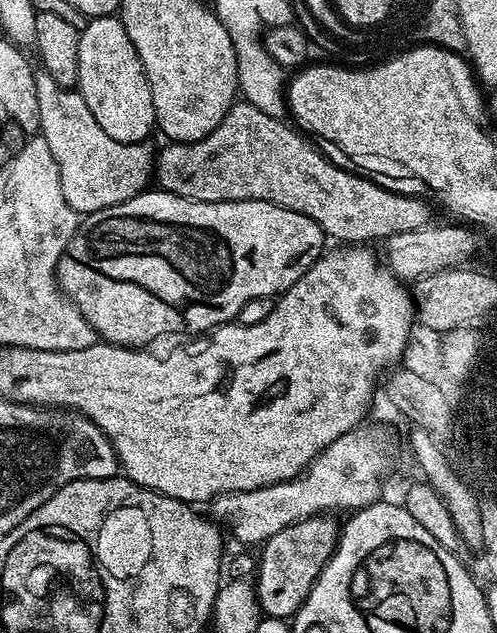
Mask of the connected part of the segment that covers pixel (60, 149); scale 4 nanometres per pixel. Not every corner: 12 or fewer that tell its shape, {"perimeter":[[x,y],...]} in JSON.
{"perimeter":[[34,79],[40,136],[79,215],[147,192],[155,150],[120,143],[81,93]]}

